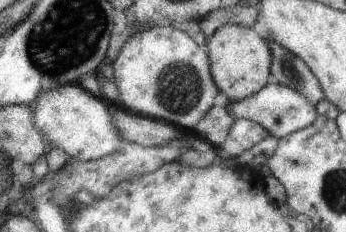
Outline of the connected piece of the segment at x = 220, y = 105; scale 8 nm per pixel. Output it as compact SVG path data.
M219 91L211 109L197 123L193 131L203 138L212 147L221 146L227 139L231 126L236 120L228 112L228 97Z

